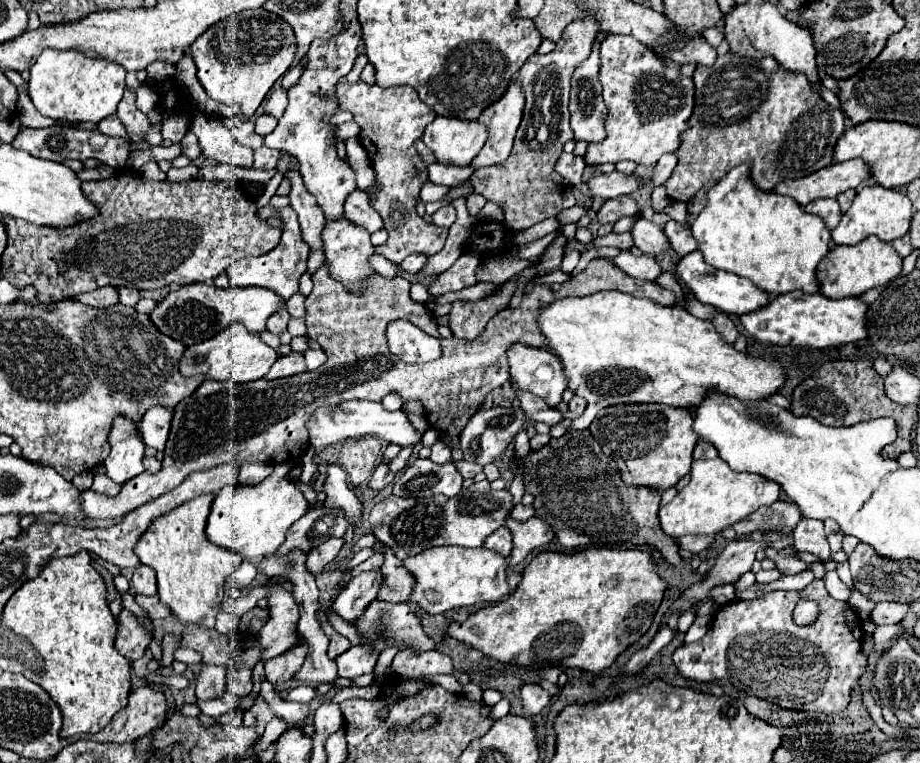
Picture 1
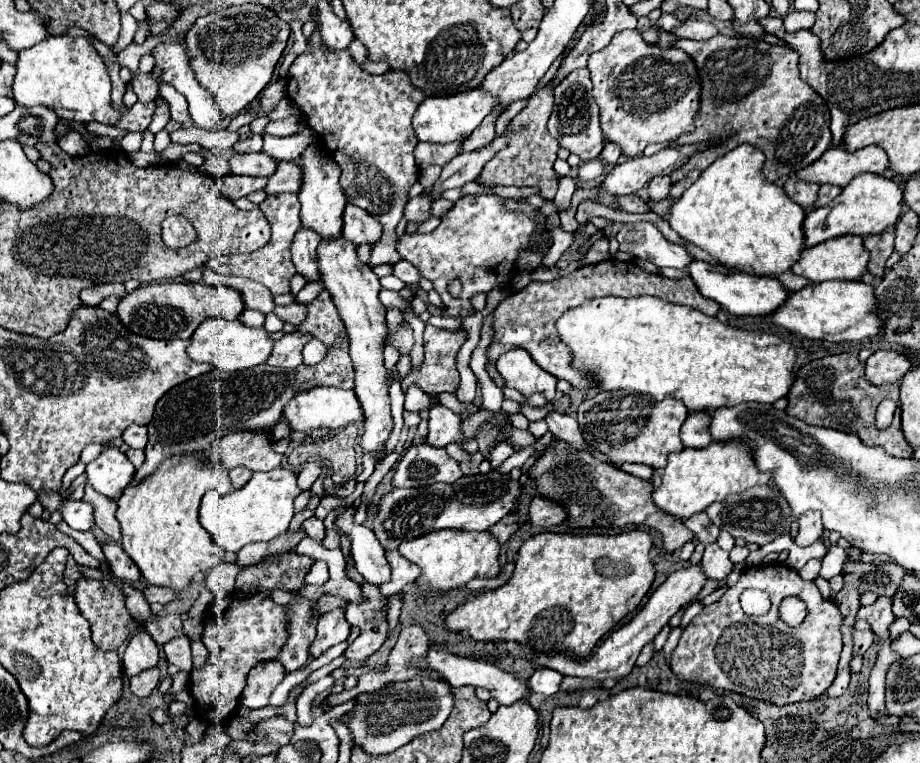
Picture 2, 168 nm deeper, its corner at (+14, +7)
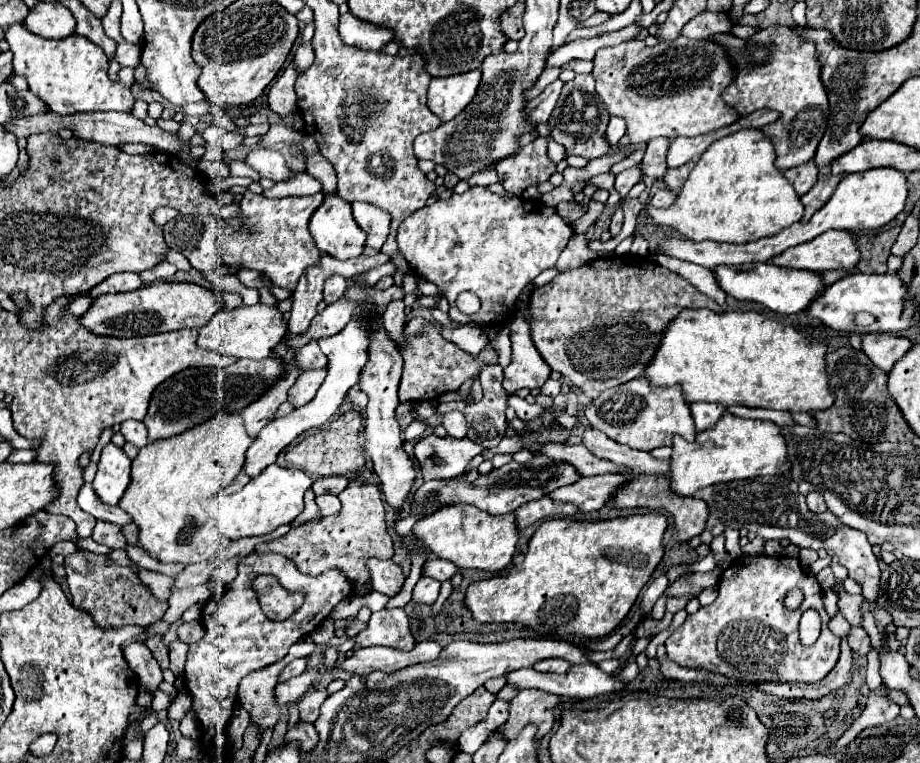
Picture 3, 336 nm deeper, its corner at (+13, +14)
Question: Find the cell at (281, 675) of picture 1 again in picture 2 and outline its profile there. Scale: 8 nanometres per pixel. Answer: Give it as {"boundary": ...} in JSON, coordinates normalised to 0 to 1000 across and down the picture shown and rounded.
{"boundary":[[[289,865],[278,870],[270,883],[270,896],[263,907],[263,923],[267,928],[287,928],[291,923],[293,910],[307,894],[311,878],[302,865]]]}

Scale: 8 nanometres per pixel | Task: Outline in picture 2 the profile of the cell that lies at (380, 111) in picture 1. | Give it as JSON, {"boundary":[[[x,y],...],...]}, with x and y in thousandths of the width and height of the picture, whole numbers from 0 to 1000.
{"boundary":[[[341,42],[337,50],[337,68],[330,68],[320,79],[313,94],[313,128],[328,144],[333,163],[341,168],[348,176],[348,189],[361,199],[363,210],[372,220],[370,244],[374,246],[374,254],[380,267],[387,267],[396,273],[402,283],[407,283],[415,294],[415,312],[404,322],[402,330],[402,349],[411,346],[424,346],[433,343],[435,333],[430,328],[433,309],[430,296],[437,288],[437,275],[443,265],[443,249],[454,236],[454,218],[450,212],[450,189],[452,176],[448,173],[448,152],[457,134],[461,131],[461,123],[443,110],[443,100],[439,94],[420,94],[415,100],[402,100],[393,94],[391,84],[383,79],[383,73],[374,66],[354,71],[348,66],[348,47]]]}

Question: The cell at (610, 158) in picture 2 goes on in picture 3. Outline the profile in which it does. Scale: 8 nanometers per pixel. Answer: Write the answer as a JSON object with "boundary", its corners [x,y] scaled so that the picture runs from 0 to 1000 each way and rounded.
{"boundary":[[[664,153],[662,164],[660,164],[660,180],[664,190],[671,190],[675,185],[675,180],[679,177],[679,159],[675,153]]]}

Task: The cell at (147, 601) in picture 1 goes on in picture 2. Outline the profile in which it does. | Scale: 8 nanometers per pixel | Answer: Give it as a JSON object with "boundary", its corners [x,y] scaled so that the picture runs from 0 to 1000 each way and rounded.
{"boundary":[[[161,765],[159,773],[157,773],[157,784],[161,786],[161,792],[165,792],[165,789],[183,792],[183,789],[187,789],[187,786],[191,784],[191,779],[189,779],[189,776],[183,776],[180,771],[165,771],[165,768]]]}

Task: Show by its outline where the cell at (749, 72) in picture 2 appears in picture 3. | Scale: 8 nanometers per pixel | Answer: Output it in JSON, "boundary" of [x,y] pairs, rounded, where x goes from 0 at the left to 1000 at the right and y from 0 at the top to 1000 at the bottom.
{"boundary":[[[849,33],[827,38],[816,51],[803,51],[790,43],[777,46],[775,54],[790,64],[801,88],[799,106],[786,122],[788,135],[799,140],[803,151],[814,151],[816,145],[832,140],[849,145],[849,159],[829,169],[842,190],[842,216],[853,224],[884,208],[901,153],[901,130],[892,106],[892,85],[888,80],[886,59],[871,51],[862,38]]]}

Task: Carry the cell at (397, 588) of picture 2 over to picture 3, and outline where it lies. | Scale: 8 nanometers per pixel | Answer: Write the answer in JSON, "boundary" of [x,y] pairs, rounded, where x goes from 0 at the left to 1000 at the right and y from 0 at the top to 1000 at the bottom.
{"boundary":[[[477,730],[466,733],[460,743],[460,754],[466,754],[466,756],[479,761],[479,764],[488,761],[495,751],[497,751],[497,743],[490,735],[484,735],[484,733],[477,733]]]}

